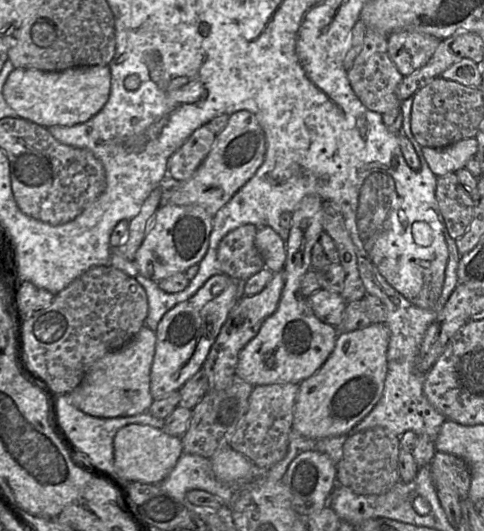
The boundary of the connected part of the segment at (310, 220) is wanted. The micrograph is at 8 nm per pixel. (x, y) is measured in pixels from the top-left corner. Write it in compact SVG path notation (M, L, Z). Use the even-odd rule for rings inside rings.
M318 195L305 196L292 213L292 225L286 241L286 262L282 273L284 287L276 311L262 324L258 334L241 350L236 375L258 385L296 383L314 375L335 348L337 328L322 322L302 294L301 280L310 269L311 252L323 229L323 200Z

